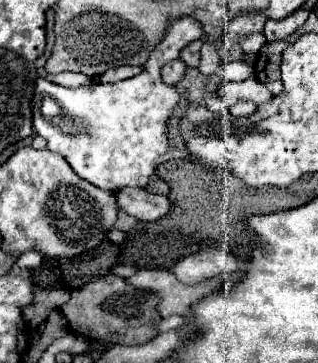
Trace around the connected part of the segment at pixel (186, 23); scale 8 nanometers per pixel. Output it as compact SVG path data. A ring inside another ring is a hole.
M178 17L168 23L160 45L146 61L146 69L132 79L112 85L90 83L74 89L50 83L46 79L36 79L34 97L30 103L34 131L48 141L50 151L60 153L72 171L88 183L112 193L124 187L146 187L150 175L156 171L154 159L168 149L166 117L172 115L174 105L180 101L176 89L162 83L160 67L162 63L176 59L184 43L204 37L204 29L194 17ZM46 97L54 99L64 115L58 115L54 121L46 119L42 115L42 101Z

